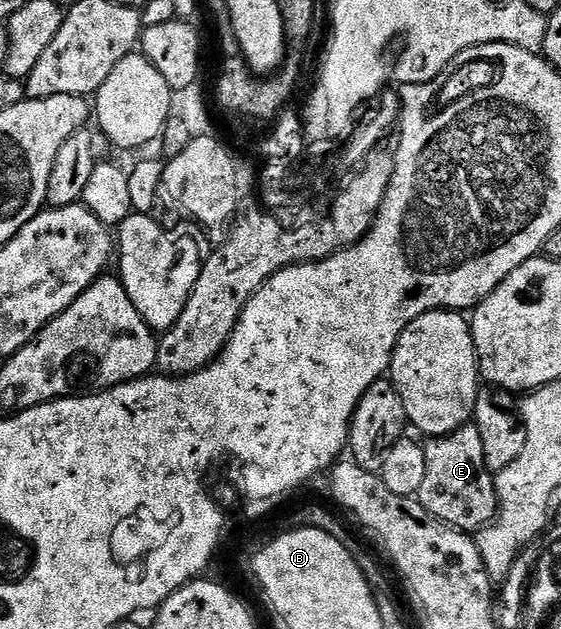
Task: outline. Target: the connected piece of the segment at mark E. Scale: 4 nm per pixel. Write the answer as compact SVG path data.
M475 423L461 426L441 437L430 437L423 442L426 457L426 477L418 500L430 515L454 529L479 531L496 516L496 479L486 467L482 452L482 437Z

